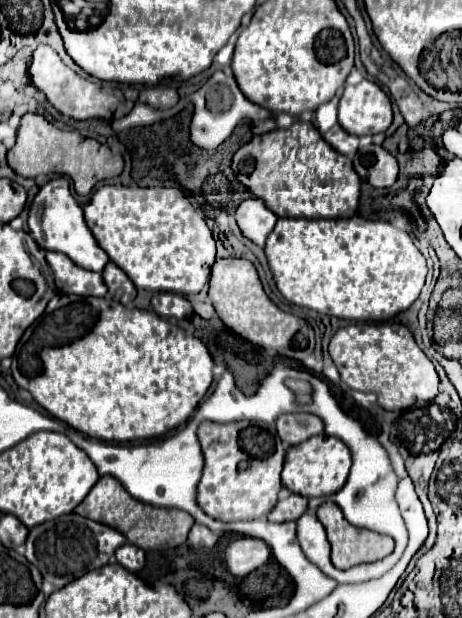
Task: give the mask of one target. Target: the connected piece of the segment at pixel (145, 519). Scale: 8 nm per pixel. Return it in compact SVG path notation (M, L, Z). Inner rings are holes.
M102 476L96 486L88 492L88 500L84 498L84 502L80 502L80 506L76 508L78 514L84 514L96 522L104 522L106 526L112 526L114 530L120 530L126 540L134 546L140 546L142 550L152 550L152 548L176 548L180 544L186 542L186 536L194 524L192 516L184 510L164 510L164 508L156 508L150 504L144 504L136 498L132 498L122 484L114 478L114 476ZM170 538L170 544L168 544Z

